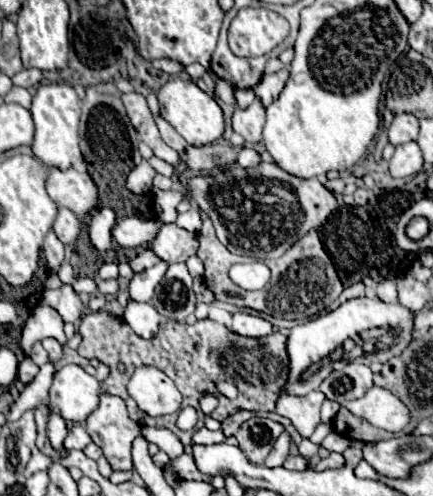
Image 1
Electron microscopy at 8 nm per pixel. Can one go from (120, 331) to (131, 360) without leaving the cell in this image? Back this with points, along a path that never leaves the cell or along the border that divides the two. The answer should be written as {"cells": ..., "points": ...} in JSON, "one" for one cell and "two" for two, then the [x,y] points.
{"cells":"one","points":[[122,347]]}

